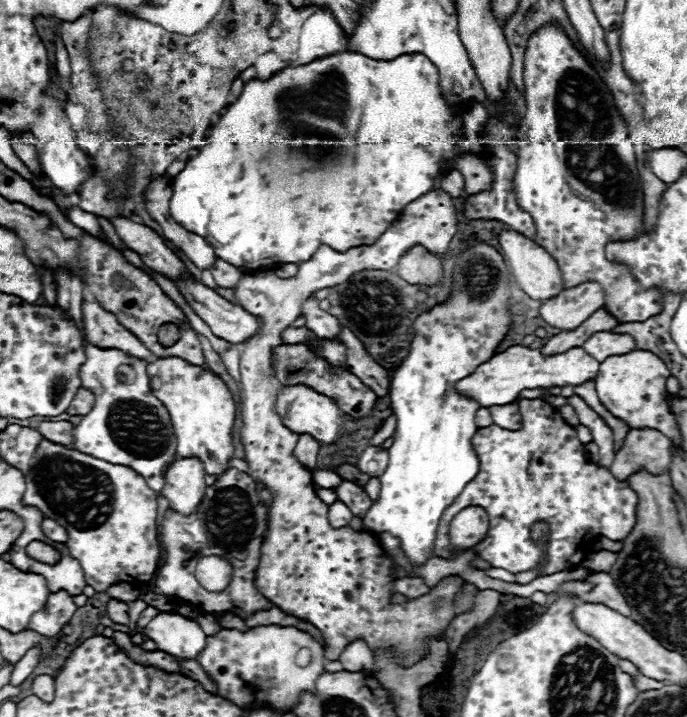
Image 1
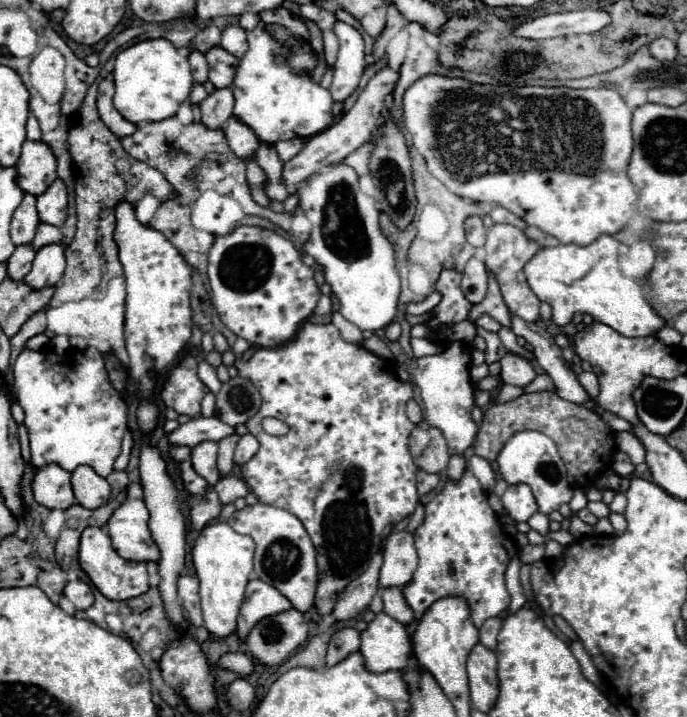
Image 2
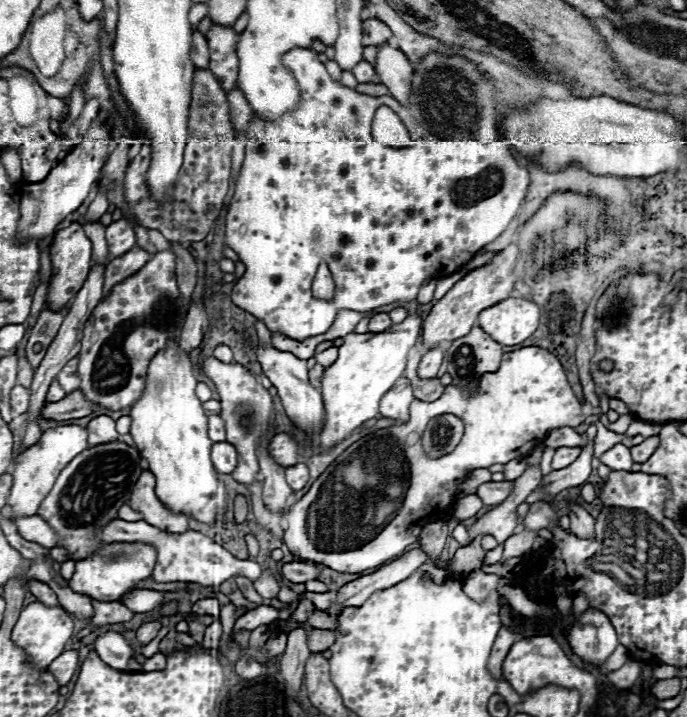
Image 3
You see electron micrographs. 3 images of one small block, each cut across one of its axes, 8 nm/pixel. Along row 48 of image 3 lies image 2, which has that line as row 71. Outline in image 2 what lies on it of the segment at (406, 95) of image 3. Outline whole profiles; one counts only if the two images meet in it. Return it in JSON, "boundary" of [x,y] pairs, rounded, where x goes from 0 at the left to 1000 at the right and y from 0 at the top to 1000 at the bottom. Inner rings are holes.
{"boundary":[[[559,92],[553,100],[547,100],[547,106],[533,117],[533,123],[524,128],[518,145],[512,148],[509,156],[504,156],[489,173],[483,173],[480,179],[475,179],[472,184],[454,190],[445,195],[443,206],[437,209],[437,215],[431,215],[425,223],[419,223],[413,229],[413,237],[410,237],[410,257],[425,262],[431,259],[434,254],[443,254],[448,251],[451,245],[463,243],[472,232],[480,232],[480,229],[489,229],[489,226],[498,226],[507,215],[512,215],[518,206],[524,206],[530,198],[536,198],[541,192],[541,184],[547,181],[550,170],[553,170],[553,159],[559,153],[559,142],[562,142],[562,134],[571,131],[576,114],[579,114],[582,103],[576,98],[571,98],[568,92]]]}

